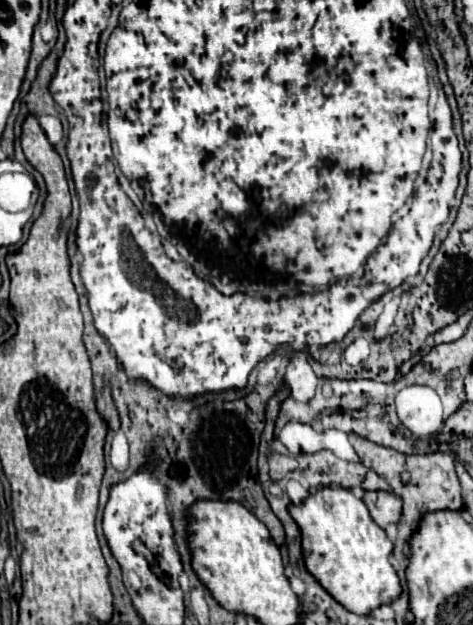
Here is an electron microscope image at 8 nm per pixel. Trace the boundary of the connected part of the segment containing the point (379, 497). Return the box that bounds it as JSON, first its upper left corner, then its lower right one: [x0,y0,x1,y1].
[362,491,402,529]

